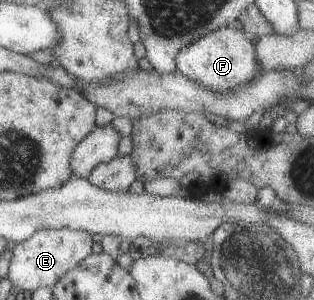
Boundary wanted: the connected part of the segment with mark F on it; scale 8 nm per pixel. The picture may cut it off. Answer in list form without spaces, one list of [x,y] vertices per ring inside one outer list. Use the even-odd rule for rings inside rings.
[[[233,25],[211,30],[190,44],[184,45],[176,53],[174,62],[176,71],[182,76],[219,93],[246,84],[262,73],[258,69],[251,37],[243,34],[243,31],[237,30]]]

